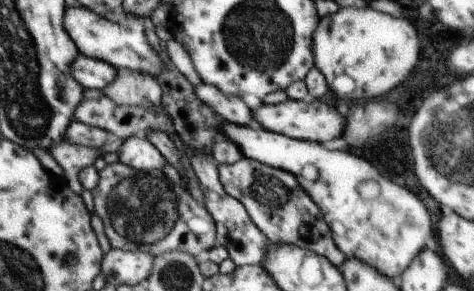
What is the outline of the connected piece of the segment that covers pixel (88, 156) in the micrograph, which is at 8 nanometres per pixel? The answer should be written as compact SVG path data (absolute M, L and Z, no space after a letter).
M64 140L60 141L59 144L52 145L46 152L63 170L69 189L79 195L82 188L77 179L78 171L92 165L97 157L102 156L97 152L97 148L71 145Z

